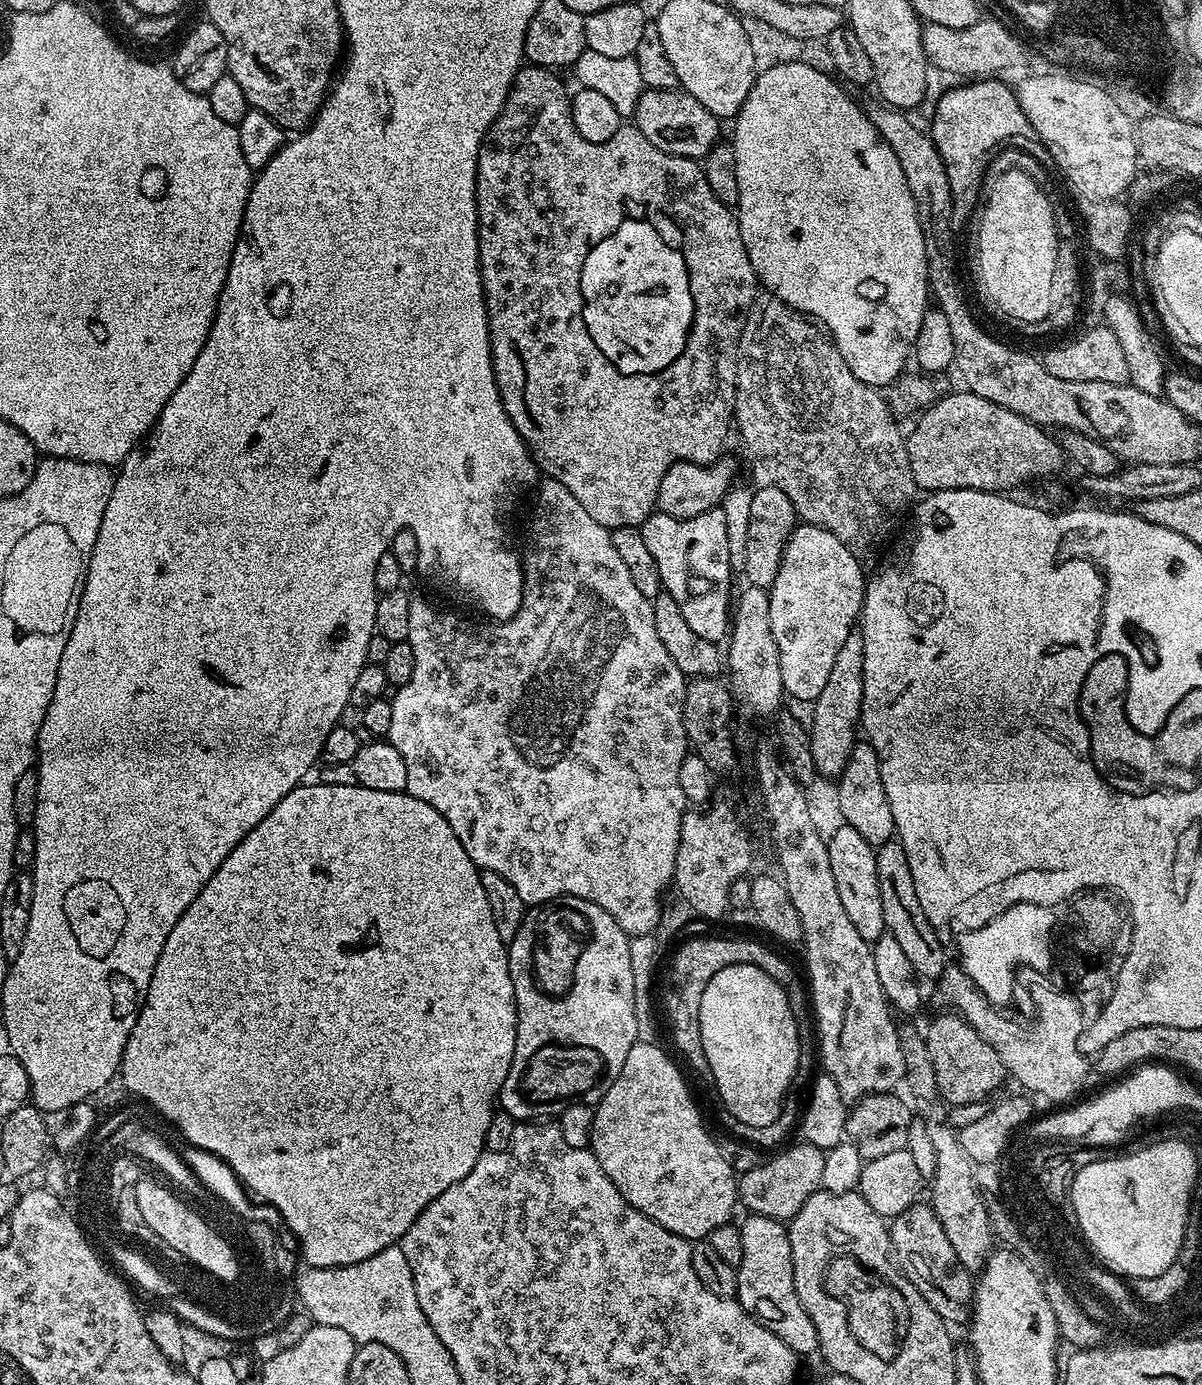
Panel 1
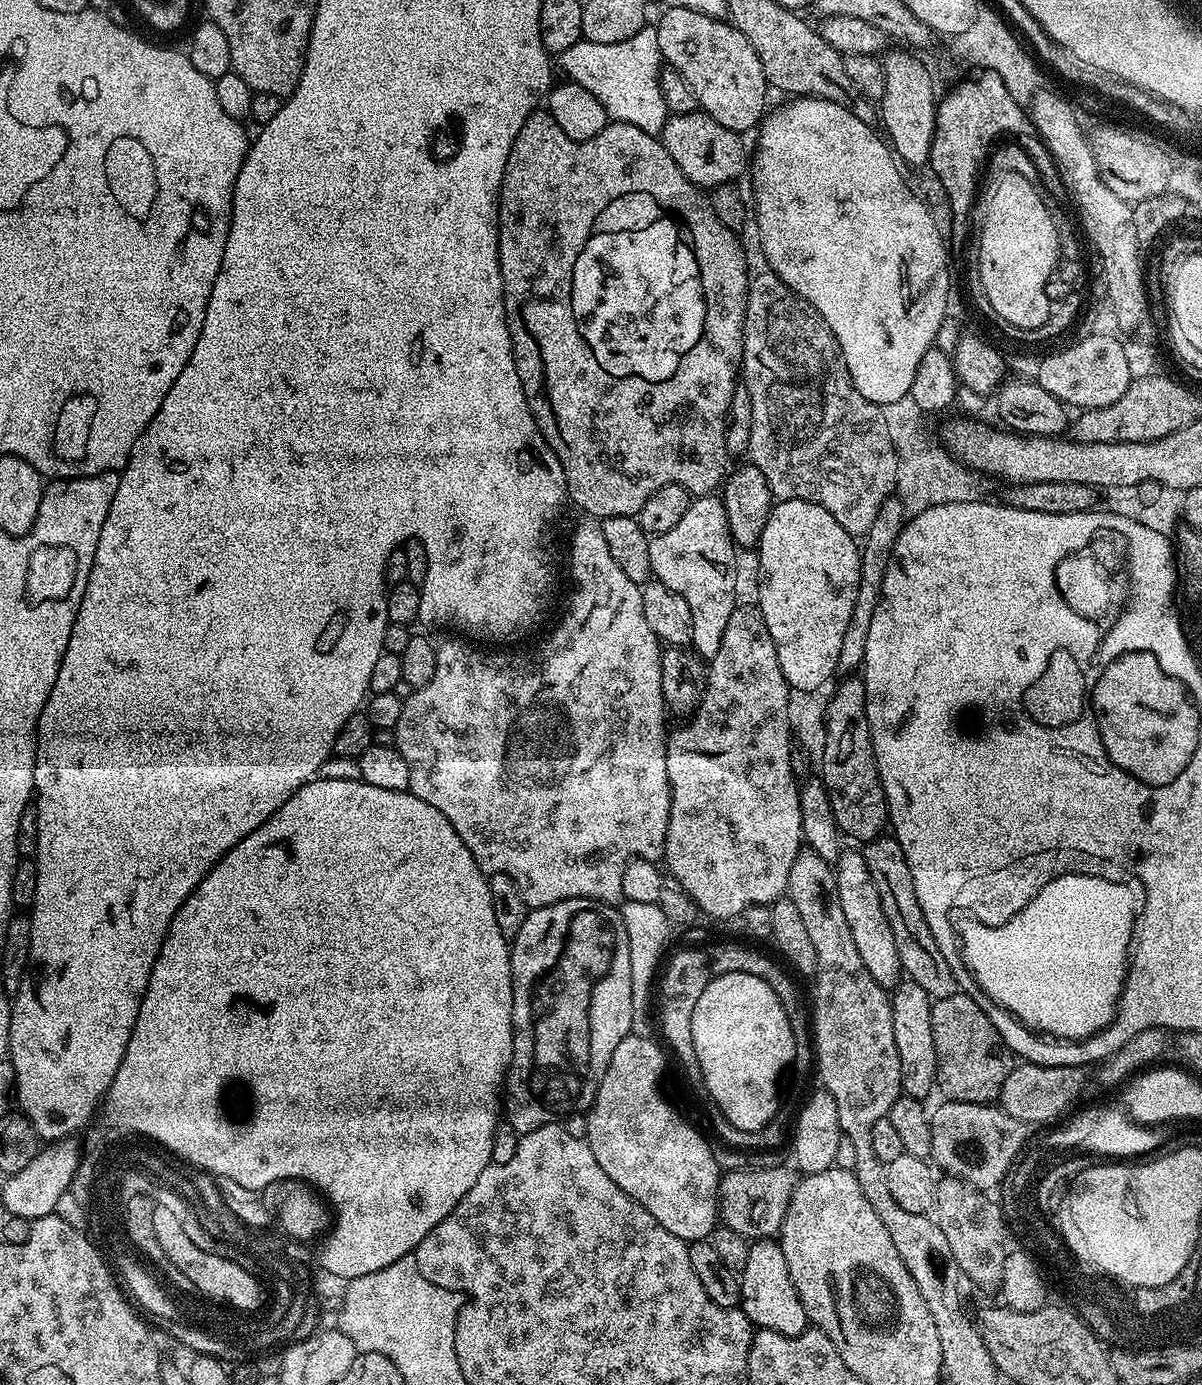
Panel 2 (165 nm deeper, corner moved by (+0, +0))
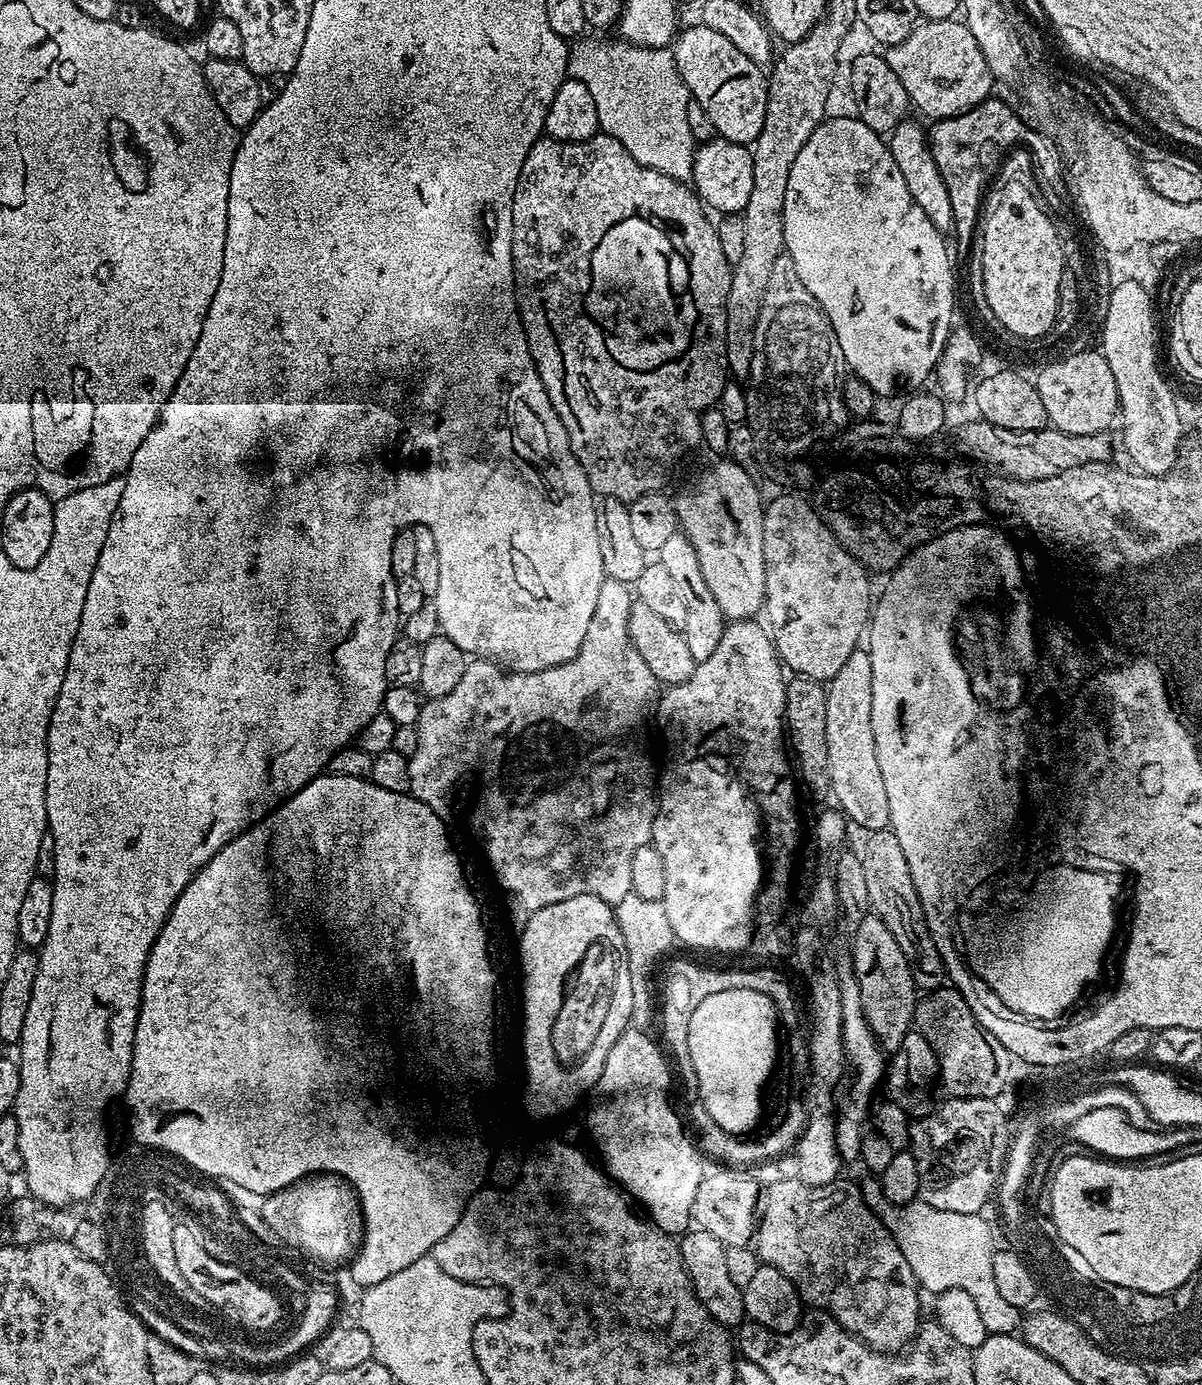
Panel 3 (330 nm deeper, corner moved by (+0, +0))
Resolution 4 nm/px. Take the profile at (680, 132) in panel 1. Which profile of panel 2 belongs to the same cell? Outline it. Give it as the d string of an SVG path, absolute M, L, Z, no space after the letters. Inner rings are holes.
M697 110L690 114L669 115L668 121L664 123L662 139L670 158L678 162L678 170L690 178L690 182L700 185L705 190L717 188L719 184L731 184L739 181L739 176L745 175L746 169L750 164L750 152L744 149L745 137L741 133L730 130L722 126L722 122L714 122L703 110Z

